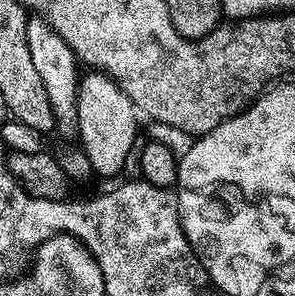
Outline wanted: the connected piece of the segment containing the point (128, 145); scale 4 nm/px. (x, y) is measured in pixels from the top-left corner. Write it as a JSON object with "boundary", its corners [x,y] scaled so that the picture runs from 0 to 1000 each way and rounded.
{"boundary":[[[292,243],[264,280],[261,463],[275,507],[308,544],[319,588],[336,601],[373,601],[414,588],[420,537],[447,514],[447,486],[475,459],[468,439],[471,375],[454,345],[383,264],[342,243]]]}

